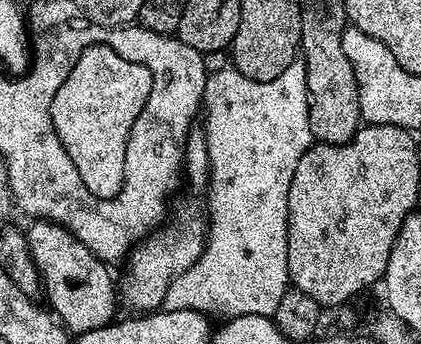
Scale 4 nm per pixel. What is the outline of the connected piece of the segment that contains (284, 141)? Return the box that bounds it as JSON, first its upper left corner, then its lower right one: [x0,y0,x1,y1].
[162,57,313,317]

